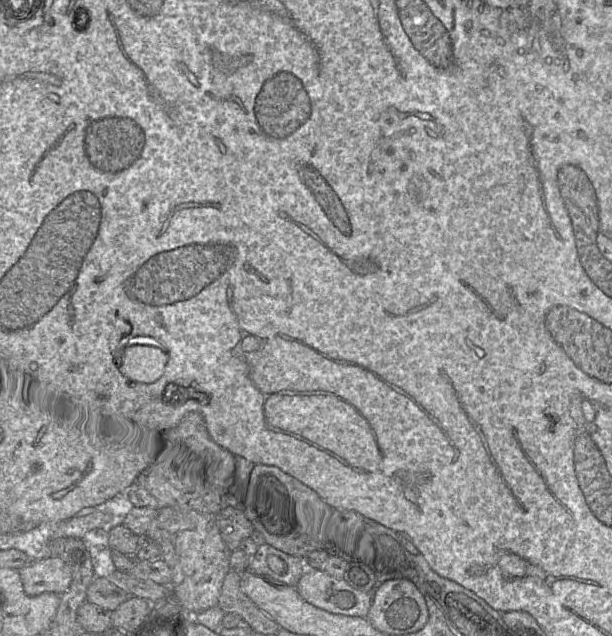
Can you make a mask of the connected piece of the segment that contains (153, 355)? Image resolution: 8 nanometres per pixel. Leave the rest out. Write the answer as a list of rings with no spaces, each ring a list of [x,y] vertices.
[[[134,345],[125,349],[120,372],[136,383],[155,383],[164,373],[168,354],[157,347]]]

